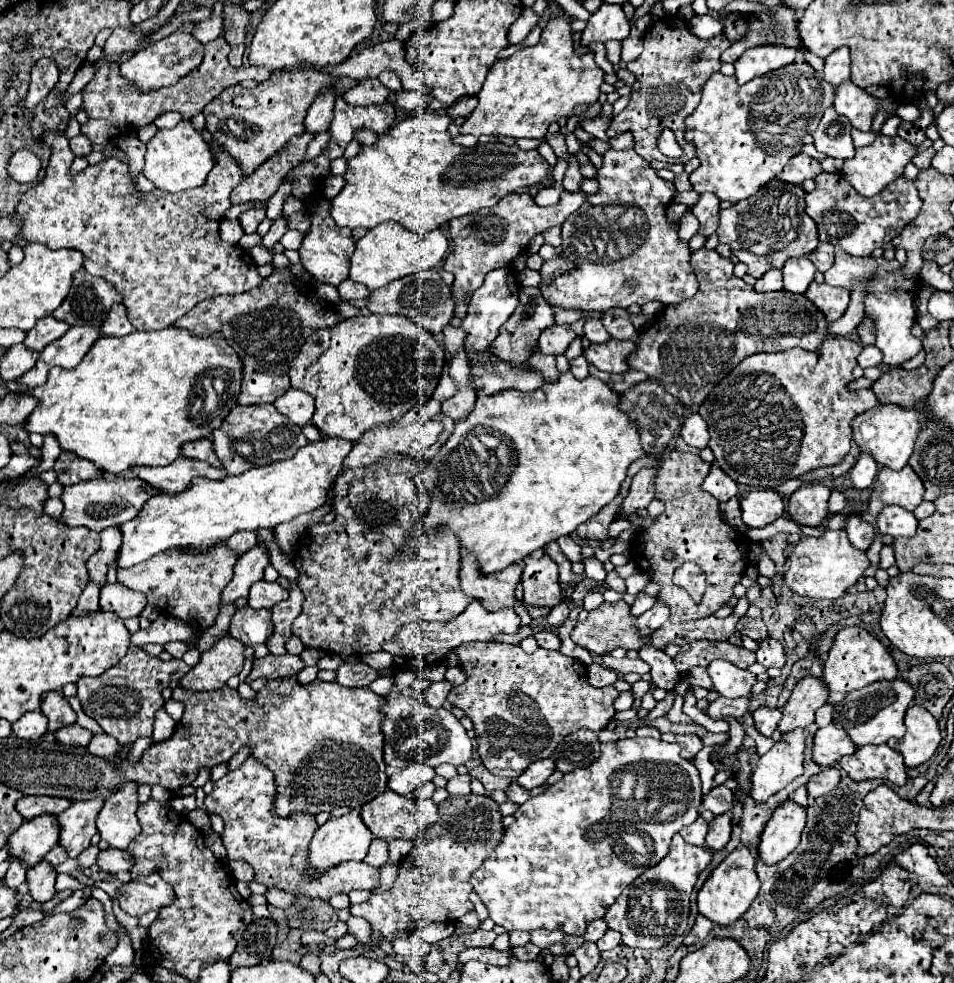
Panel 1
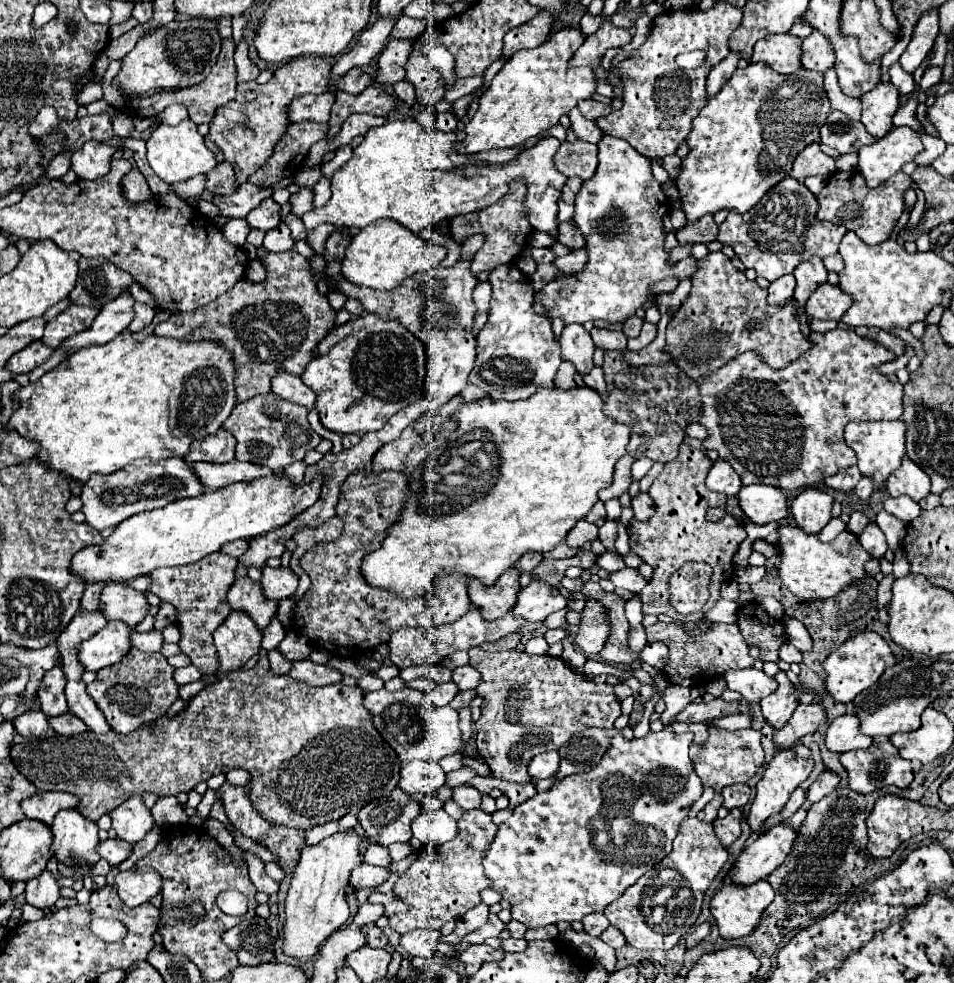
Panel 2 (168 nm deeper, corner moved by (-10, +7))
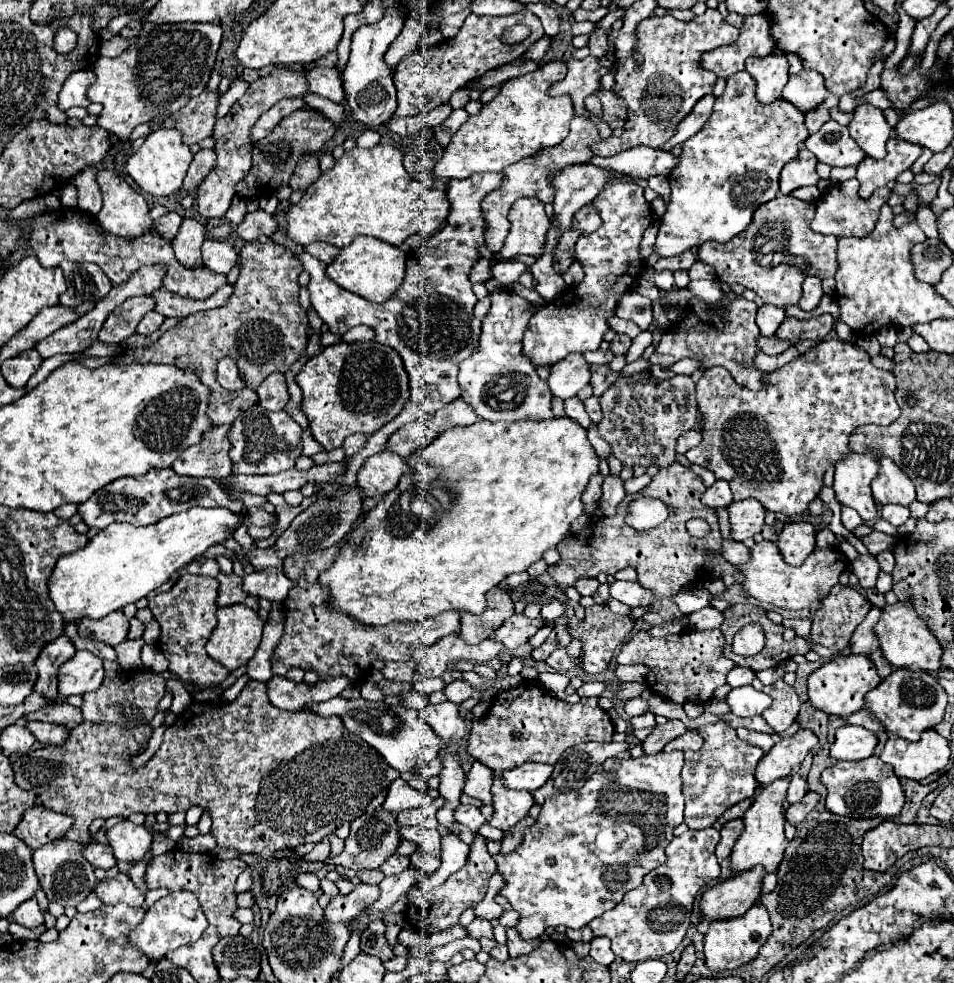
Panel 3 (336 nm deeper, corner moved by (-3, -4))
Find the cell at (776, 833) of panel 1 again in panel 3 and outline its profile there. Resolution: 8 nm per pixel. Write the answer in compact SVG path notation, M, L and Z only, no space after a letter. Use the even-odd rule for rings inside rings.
M753 867L751 871L743 871L743 875L733 875L725 881L715 883L701 897L703 917L715 921L743 915L759 899L763 877L763 867Z

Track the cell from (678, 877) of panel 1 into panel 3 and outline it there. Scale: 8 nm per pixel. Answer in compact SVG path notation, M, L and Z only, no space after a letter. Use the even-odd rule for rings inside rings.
M707 827L703 831L689 829L683 835L675 837L667 847L667 861L653 873L649 873L643 879L641 887L629 891L619 905L589 923L595 937L609 937L613 953L631 963L661 959L673 953L691 925L697 893L707 883L713 883L721 873L719 861L715 857L717 841L719 831L713 827Z

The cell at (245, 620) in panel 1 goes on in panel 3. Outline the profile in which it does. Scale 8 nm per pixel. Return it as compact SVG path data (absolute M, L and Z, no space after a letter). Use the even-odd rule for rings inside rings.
M219 573L217 581L219 581L219 599L217 599L219 607L229 607L229 605L235 605L235 603L243 603L243 605L251 607L253 611L259 611L259 601L255 597L249 597L243 591L243 579L241 577L237 577L235 573L231 573L231 575Z

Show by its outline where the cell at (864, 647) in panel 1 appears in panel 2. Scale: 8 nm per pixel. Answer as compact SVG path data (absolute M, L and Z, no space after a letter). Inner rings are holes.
M860 632L846 640L840 648L836 648L826 660L824 660L824 672L826 672L826 690L832 694L838 702L852 702L862 690L870 688L886 668L896 664L896 658L890 650L890 646L884 642L884 638L876 632Z

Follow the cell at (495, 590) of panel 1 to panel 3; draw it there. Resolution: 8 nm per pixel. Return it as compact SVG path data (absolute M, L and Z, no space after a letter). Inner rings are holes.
M493 587L487 593L487 609L483 611L483 615L471 615L467 611L461 613L459 635L465 643L481 643L491 637L513 613L515 609L509 591L503 587Z

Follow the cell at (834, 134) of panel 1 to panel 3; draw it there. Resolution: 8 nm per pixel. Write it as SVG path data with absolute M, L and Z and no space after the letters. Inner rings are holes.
M827 121L817 133L809 135L805 145L819 163L827 163L831 167L857 165L865 157L863 149L851 139L847 127L835 121Z

